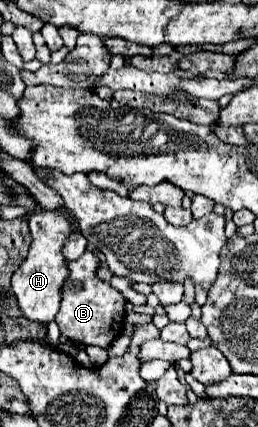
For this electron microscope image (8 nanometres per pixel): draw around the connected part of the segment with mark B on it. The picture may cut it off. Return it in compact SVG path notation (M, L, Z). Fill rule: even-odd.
M85 251L77 261L69 261L67 269L69 269L69 277L63 283L61 309L55 317L61 335L65 335L69 341L83 345L109 347L117 333L117 319L123 319L125 315L125 299L109 283L97 277L99 259L95 253Z

